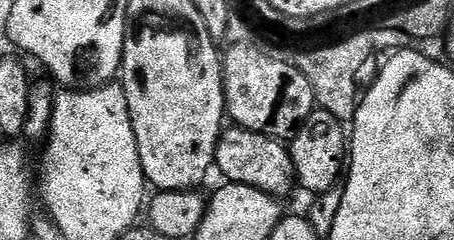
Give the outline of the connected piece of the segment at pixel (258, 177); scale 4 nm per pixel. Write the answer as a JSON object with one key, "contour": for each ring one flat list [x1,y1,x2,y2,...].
{"contour":[[229,126,222,131,218,138,215,168,225,175,224,179,228,183,255,186,278,198,284,197,284,192,295,184,288,147,282,141,266,136,264,132,252,132,246,128]]}

